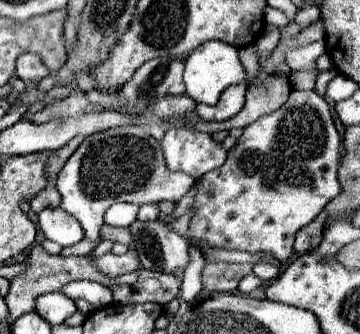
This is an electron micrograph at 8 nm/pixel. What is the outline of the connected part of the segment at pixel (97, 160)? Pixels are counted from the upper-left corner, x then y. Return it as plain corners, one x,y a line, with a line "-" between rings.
141,125
113,127
85,137
57,177
57,189
63,197
61,207
81,223
85,239
93,243
99,241
99,227
103,225
103,215
109,205
117,201
135,205
159,201
177,203
193,183
195,179
189,175
171,171
165,165
159,141
155,141
149,135
149,129

